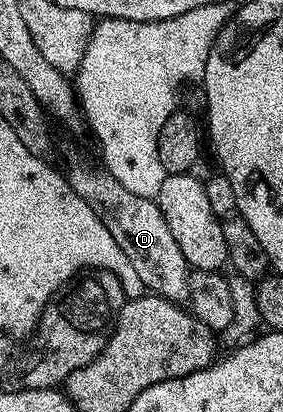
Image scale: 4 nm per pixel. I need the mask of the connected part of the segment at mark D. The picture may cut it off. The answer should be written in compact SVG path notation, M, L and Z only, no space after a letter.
M84 157L70 158L68 169L69 187L79 197L86 199L86 203L90 203L90 211L94 211L94 215L102 219L106 231L114 235L114 243L118 243L126 259L134 263L134 271L138 271L138 279L142 279L145 290L168 301L187 302L190 266L182 251L178 251L178 243L170 227L166 227L159 204L151 197L126 191L126 187L122 187L122 183L118 183L118 179L114 179L103 168L92 169L91 163Z

